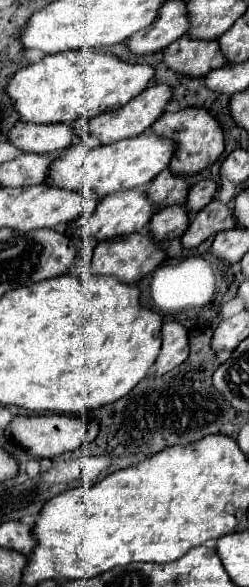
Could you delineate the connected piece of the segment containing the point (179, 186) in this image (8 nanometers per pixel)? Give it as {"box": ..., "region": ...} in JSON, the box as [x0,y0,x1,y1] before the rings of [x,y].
{"box":[148,169,190,207],"region":[[[164,169],[152,183],[148,189],[150,199],[156,199],[156,203],[160,207],[168,207],[172,203],[186,203],[190,185],[186,177],[174,175],[170,169]]]}

